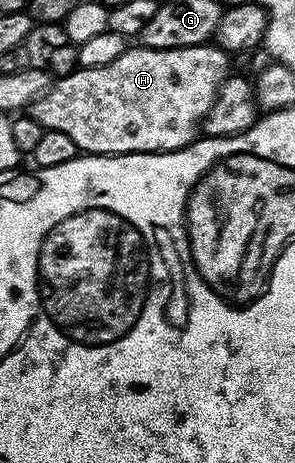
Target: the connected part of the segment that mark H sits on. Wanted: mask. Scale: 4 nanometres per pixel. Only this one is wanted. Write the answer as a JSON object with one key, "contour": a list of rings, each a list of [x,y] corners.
{"contour":[[[209,43],[181,49],[125,48],[114,63],[101,69],[77,67],[63,74],[30,106],[30,115],[44,128],[62,131],[74,139],[77,150],[88,155],[118,153],[169,153],[197,140],[204,116],[220,93],[220,85],[230,76],[230,57],[219,45]]]}

